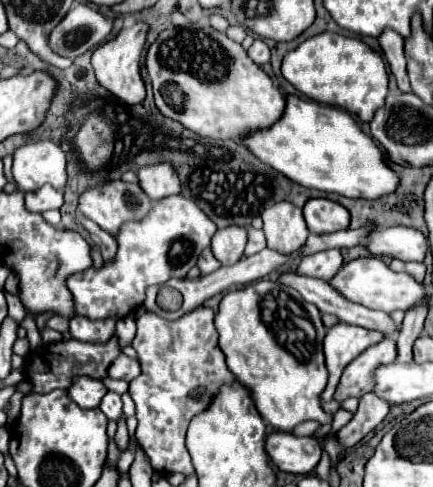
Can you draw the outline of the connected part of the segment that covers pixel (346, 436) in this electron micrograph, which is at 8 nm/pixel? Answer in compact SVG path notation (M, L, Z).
M362 395L360 397L360 405L354 413L354 417L350 419L348 425L344 425L338 433L336 433L336 441L342 447L354 447L362 437L366 437L390 411L388 403L382 403L380 399L376 399L376 395Z

